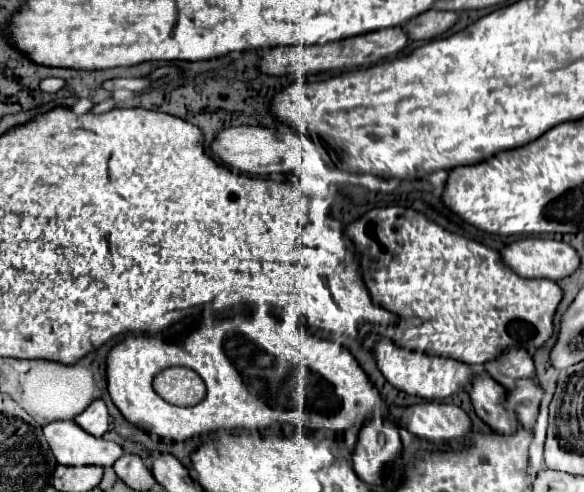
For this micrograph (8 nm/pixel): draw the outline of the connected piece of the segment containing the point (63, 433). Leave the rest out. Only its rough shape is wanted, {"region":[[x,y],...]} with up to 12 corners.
{"region":[[55,421],[43,435],[59,465],[113,467],[123,449]]}

